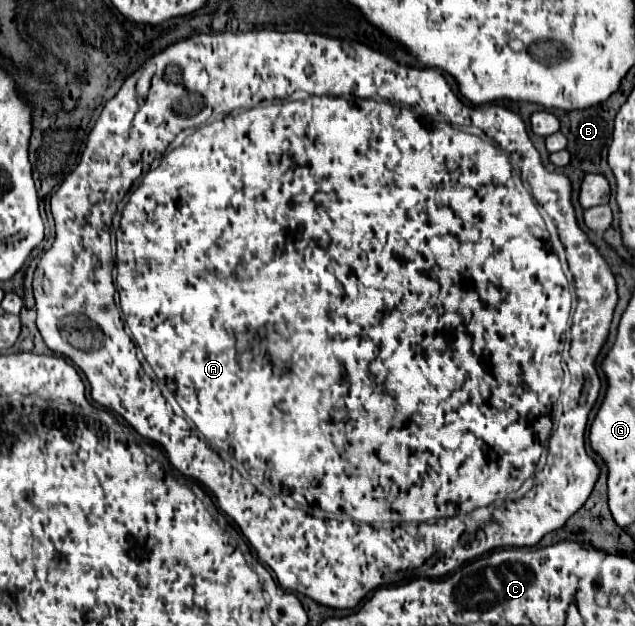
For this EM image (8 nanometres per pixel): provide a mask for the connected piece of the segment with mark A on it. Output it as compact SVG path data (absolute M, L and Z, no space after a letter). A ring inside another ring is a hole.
M249 31L249 32L223 32L223 33L220 33L220 35L194 35L194 37L188 37L188 39L184 39L184 41L178 41L178 43L172 43L172 45L168 45L168 47L166 47L166 49L164 49L164 51L162 51L162 53L160 53L160 57L158 57L158 55L156 55L156 57L154 57L154 59L150 59L150 61L148 61L148 63L150 63L150 65L152 65L152 69L150 69L150 75L148 75L148 79L146 79L146 83L144 83L144 85L142 85L142 89L144 89L144 91L142 91L142 97L134 97L134 89L138 89L138 83L140 83L140 73L134 73L134 75L132 75L132 77L128 77L128 79L126 79L126 81L124 81L124 85L122 85L122 87L120 87L120 91L118 91L118 93L116 93L116 97L112 97L112 99L110 99L110 101L108 101L108 103L106 103L106 105L104 105L104 109L102 109L102 115L100 115L100 119L98 119L98 121L96 121L96 125L94 125L94 129L92 129L92 133L90 133L90 137L88 137L88 143L86 143L86 149L84 149L84 153L82 153L82 157L80 157L80 163L78 163L78 165L76 165L76 169L74 169L74 171L72 171L72 173L70 173L70 175L68 175L68 177L66 177L66 179L64 179L64 183L62 183L62 185L60 185L60 189L58 189L58 191L56 191L56 193L54 193L54 197L52 197L52 199L50 199L50 205L52 205L52 215L54 215L54 221L56 221L56 239L54 239L54 245L52 245L52 247L50 247L50 249L48 249L48 251L44 251L44 253L42 253L42 255L40 255L40 261L38 261L38 267L36 267L36 271L34 271L34 297L36 297L36 310L37 310L37 319L36 319L36 325L37 325L37 328L38 328L38 331L40 331L40 335L42 335L42 338L43 338L43 341L44 341L44 343L46 343L46 345L47 345L47 347L48 347L48 348L49 348L49 349L50 349L50 350L51 350L51 351L53 351L53 352L54 352L54 353L57 353L57 354L60 354L60 355L64 355L64 357L70 357L70 359L72 359L72 361L74 361L74 363L76 363L76 365L78 365L78 367L80 367L80 369L82 369L82 371L84 371L84 375L86 375L86 379L88 379L88 381L90 381L90 389L91 389L91 391L90 391L90 395L91 395L91 397L92 397L92 399L94 399L94 401L96 401L96 403L98 403L98 405L102 405L102 407L106 407L106 409L110 409L110 411L116 411L116 413L118 413L118 415L122 415L122 417L124 417L124 419L126 419L126 421L128 421L128 423L130 423L130 425L132 425L132 427L134 427L134 429L136 429L136 432L137 432L137 433L138 433L138 434L140 434L140 435L141 435L141 436L142 436L142 437L144 437L144 438L145 438L145 439L147 439L147 440L149 440L149 441L152 441L152 442L156 442L156 443L160 443L160 445L162 445L162 447L164 447L164 449L166 449L166 453L168 453L168 457L170 457L170 461L172 461L172 465L174 465L174 467L176 467L176 469L178 469L178 471L180 471L180 473L184 473L184 475L188 475L188 477L192 477L192 479L196 479L196 481L200 481L200 483L204 483L204 485L206 485L206 487L208 487L208 489L210 489L210 491L212 491L212 493L214 493L214 495L216 495L216 499L218 499L218 505L220 505L220 509L222 509L222 511L224 511L224 513L226 513L226 515L228 515L228 517L230 517L230 519L232 519L232 521L234 521L234 523L236 523L236 525L238 525L238 527L240 527L240 529L242 529L242 533L244 533L244 537L246 537L246 539L248 539L248 541L250 541L250 545L252 545L252 547L254 547L254 549L256 549L256 553L258 553L258 559L260 559L260 561L262 561L262 563L266 563L266 565L268 565L268 567L270 567L270 569L272 569L272 571L274 571L274 573L276 573L276 577L278 577L278 583L280 583L280 585L282 585L282 587L284 587L284 589L288 589L288 591L296 591L296 593L304 593L304 595L308 595L308 597L310 597L310 599L314 599L314 601L316 601L316 603L320 603L320 605L326 605L326 607L334 607L334 609L354 609L354 607L358 607L358 605L360 605L360 601L362 601L362 599L364 599L364 597L366 597L366 595L368 595L368 593L372 593L372 591L374 591L374 589L378 589L378 587L382 587L382 585L402 585L402 581L412 581L412 579L414 579L414 577L430 577L430 579L434 579L434 577L442 577L442 575L446 575L446 573L450 573L450 571L454 571L454 569L458 569L458 567L460 567L460 565L464 565L464 563L466 563L466 561L470 561L470 559L476 559L476 557L480 557L480 555L484 555L484 553L488 553L488 551L492 551L492 549L498 549L498 547L532 547L532 545L536 545L536 543L538 543L538 541L540 541L540 539L542 539L542 537L544 537L544 535L546 535L546 533L550 533L550 531L556 531L556 529L560 529L560 527L562 527L562 525L564 525L564 523L566 523L566 521L568 521L568 517L570 517L570 515L574 515L574 513L576 513L576 511L578 511L578 509L580 509L580 507L582 507L582 505L584 505L584 501L586 501L586 499L588 499L588 495L590 495L590 493L592 493L592 489L594 489L594 483L596 483L596 481L598 481L598 477L600 477L600 465L598 465L598 463L596 463L596 461L594 461L594 457L592 457L592 455L588 455L588 451L586 451L586 443L584 443L584 435L585 435L585 433L586 433L586 427L587 427L587 422L588 422L588 413L590 413L590 411L592 411L592 407L594 407L594 403L596 403L596 399L598 399L598 395L600 395L600 377L598 377L598 371L596 371L596 357L598 357L598 353L600 353L600 349L602 349L602 347L604 347L604 343L606 343L606 339L608 339L608 329L610 329L610 323L612 323L612 313L614 313L614 307L616 307L616 301L618 301L618 295L616 295L616 281L614 281L614 275L612 275L612 271L610 271L610 267L608 267L608 265L606 265L606 261L604 261L604 259L602 259L602 255L600 255L600 253L598 253L598 251L596 251L596 247L594 247L594 245L592 245L592 243L590 243L590 241L588 241L588 237L586 237L586 233L584 233L584 231L582 231L582 229L580 229L580 227L578 227L578 221L576 221L576 213L574 213L574 207L572 207L572 203L570 203L570 191L572 191L572 187L570 187L570 181L568 181L568 177L566 177L566 175L564 175L564 173L562 173L562 172L560 172L560 171L546 171L546 169L544 169L544 165L542 165L542 163L540 163L540 155L538 155L538 151L536 151L536 147L534 147L534 145L532 145L532 141L530 141L530 137L528 137L528 133L526 133L526 127L524 127L524 121L522 121L522 119L520 119L520 115L518 115L518 113L514 113L514 111L510 111L510 109L506 109L506 107L498 107L498 105L490 105L490 107L468 107L468 105L462 105L462 101L460 101L460 99L458 99L458 97L456 97L456 95L454 95L454 93L452 93L452 89L450 89L450 87L448 87L448 83L446 83L446 79L444 79L444 75L442 75L442 73L440 73L440 71L438 71L438 69L422 69L422 67L406 67L406 65L400 65L400 63L396 63L396 61L394 61L394 59L390 59L390 57L386 57L386 55L382 55L382 53L378 53L378 51L372 51L372 49L370 49L370 47L366 47L366 45L362 45L362 43L359 43L359 42L356 42L356 41L342 41L342 39L332 39L332 37L324 37L324 35L314 35L314 33L302 33L302 31L290 31L290 33L280 33L280 31ZM484 109L494 109L494 119L496 119L496 121L490 121L490 119L486 119L486 113L484 113ZM466 127L470 127L470 129L472 129L472 127L476 127L476 129L478 129L478 131L480 131L480 133L484 133L484 137L478 137L478 135L474 135L474 133L466 133L466 131L462 131L462 129L466 129ZM180 133L192 133L192 135L186 135L186 139L184 139L184 141L182 141L182 143L180 143L180 145L178 145L178 147L174 147L174 149L172 149L172 153L170 153L170 151L168 151L168 147L170 147L170 143L172 143L172 141L174 141L174 139L176 139L176 135L180 135ZM134 181L138 181L138 187L136 187L136 189L134 189L134 191L132 191L132 197L130 197L130 201L128 201L128 205L126 205L126 209L124 209L124 213L122 213L122 221L120 221L120 229L118 229L118 233L116 233L116 267L118 267L118 277L116 277L116 278L115 278L115 279L114 279L114 281L112 281L112 267L114 267L114 253L112 253L112 243L110 243L110 217L112 217L112 215L114 215L114 213L116 213L116 203L120 203L120 201L122 201L122 199L124 199L124 195L126 195L126 193L128 193L128 191L130 191L130 185L134 185ZM538 205L540 205L540 207L542 207L542 209L544 209L544 211L546 211L546 213L548 213L548 215L550 215L550 217L552 217L552 220L551 220L551 226L556 226L556 227L558 227L558 235L560 235L560 241L562 241L562 243L564 243L564 247L566 247L566 261L568 261L568 265L570 265L570 271L572 271L572 275L574 275L574 283L576 283L576 294L573 294L573 302L572 302L572 308L571 308L571 313L570 313L570 301L572 301L572 293L570 293L570 287L568 287L568 279L566 279L566 275L564 275L564 271L562 271L562 267L560 267L560 261L558 261L558 255L556 255L556 253L554 253L554 249L552 249L552 245L550 245L550 241L548 241L548 237L549 237L549 232L548 232L548 231L546 231L546 230L547 230L547 228L548 228L548 227L547 227L547 225L546 225L546 224L547 224L547 223L546 223L546 221L545 221L545 217L544 217L544 214L543 214L543 213L541 213L541 212L540 212L540 210L539 210L539 206L538 206ZM114 283L116 283L116 284L115 284L115 286L116 286L116 287L118 287L118 293L120 293L120 307L119 307L119 309L120 309L120 311L104 311L104 307L110 307L110 309L112 309L112 307L114 307ZM566 340L567 340L567 342L568 342L568 344L569 344L569 347L570 347L570 349L569 349L569 350L570 350L570 357L568 357L568 361L566 361L566 364L565 364L565 365L564 365L564 366L565 366L565 367L564 367L564 366L563 366L563 364L562 364L562 353L563 353L563 350L564 350L564 348L565 348L565 341L566 341ZM531 477L533 477L533 478L534 478L534 485L533 485L533 486L534 486L534 487L532 487L532 489L530 489L530 491L528 491L528 493L526 493L526 497L524 497L524 499L518 499L518 501L506 501L506 499L508 499L508 497L510 497L510 495L512 495L512 493L516 493L516 491L518 491L518 489L520 489L520 487L522 487L522 483L524 483L524 481L526 481L526 479L530 479L530 478L531 478ZM492 503L500 503L500 517L504 517L504 525L500 525L500 527L496 527L496 531L490 531L490 533L488 533L488 531L482 531L482 529L476 529L476 527L468 527L468 523L466 523L466 517L470 517L470 513L472 513L472 511L476 511L476 509L480 509L480 507L488 507L488 505L492 505Z

